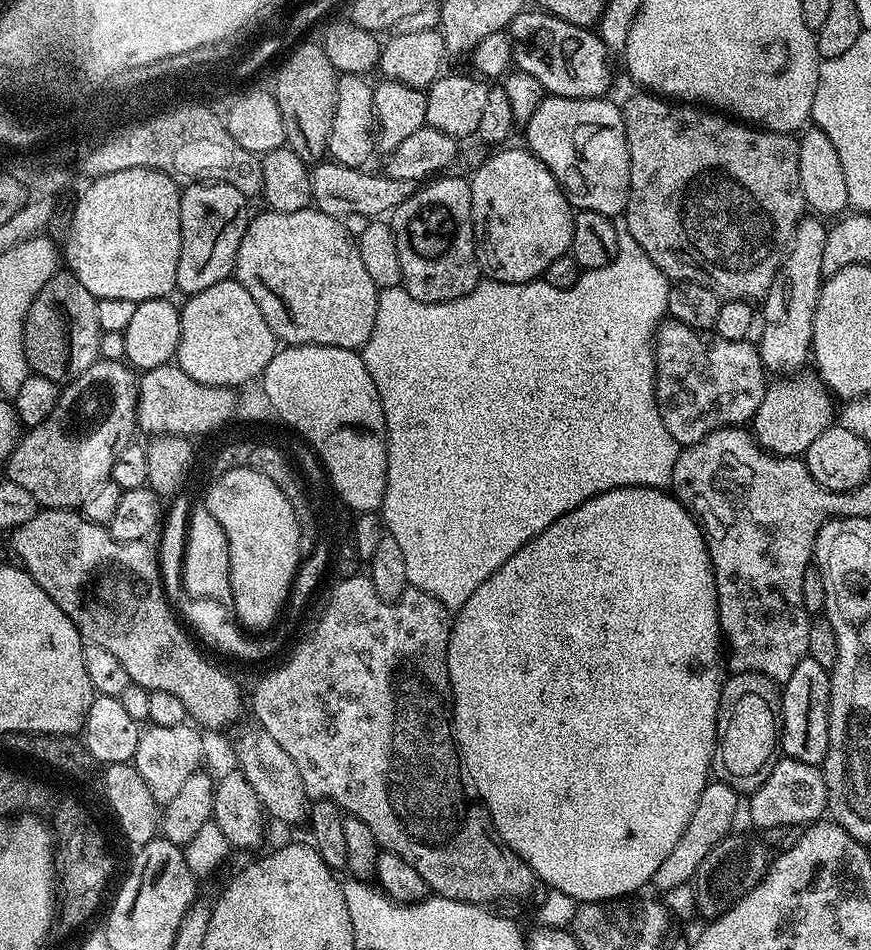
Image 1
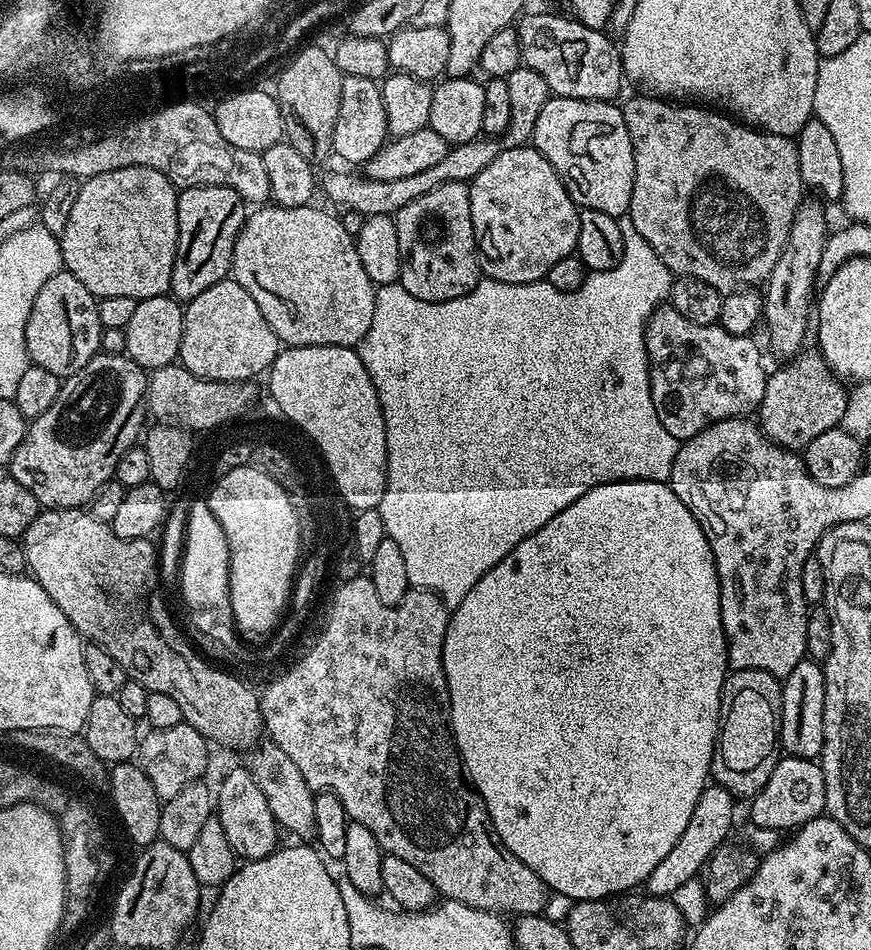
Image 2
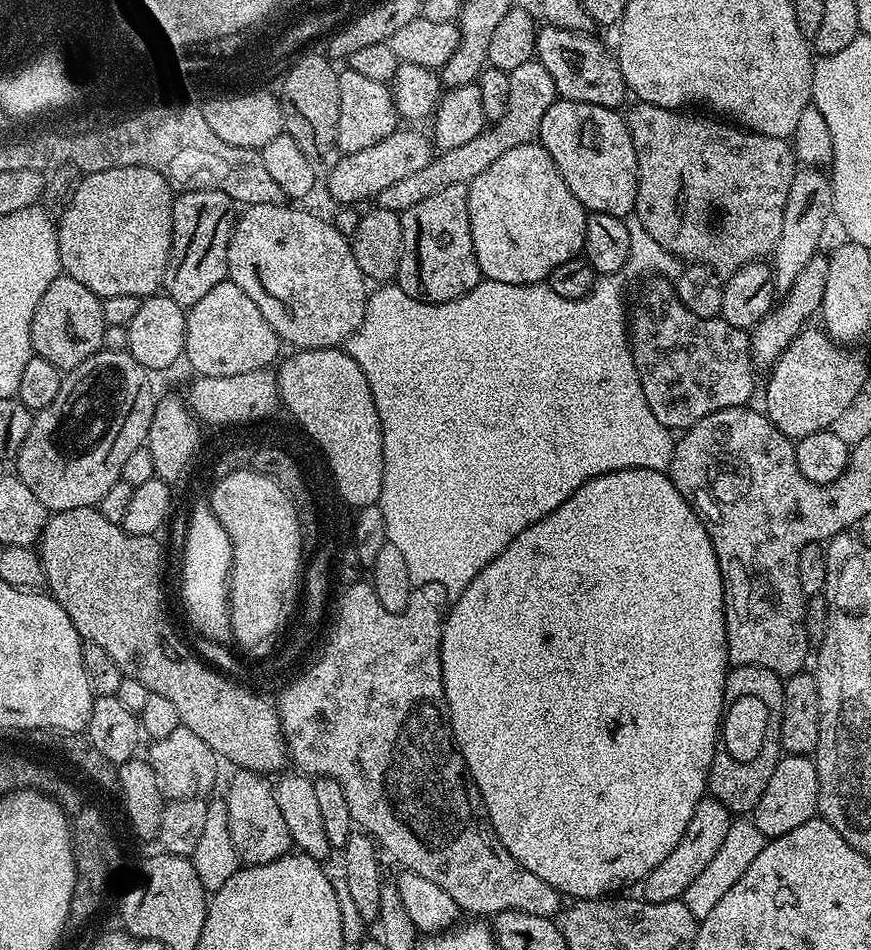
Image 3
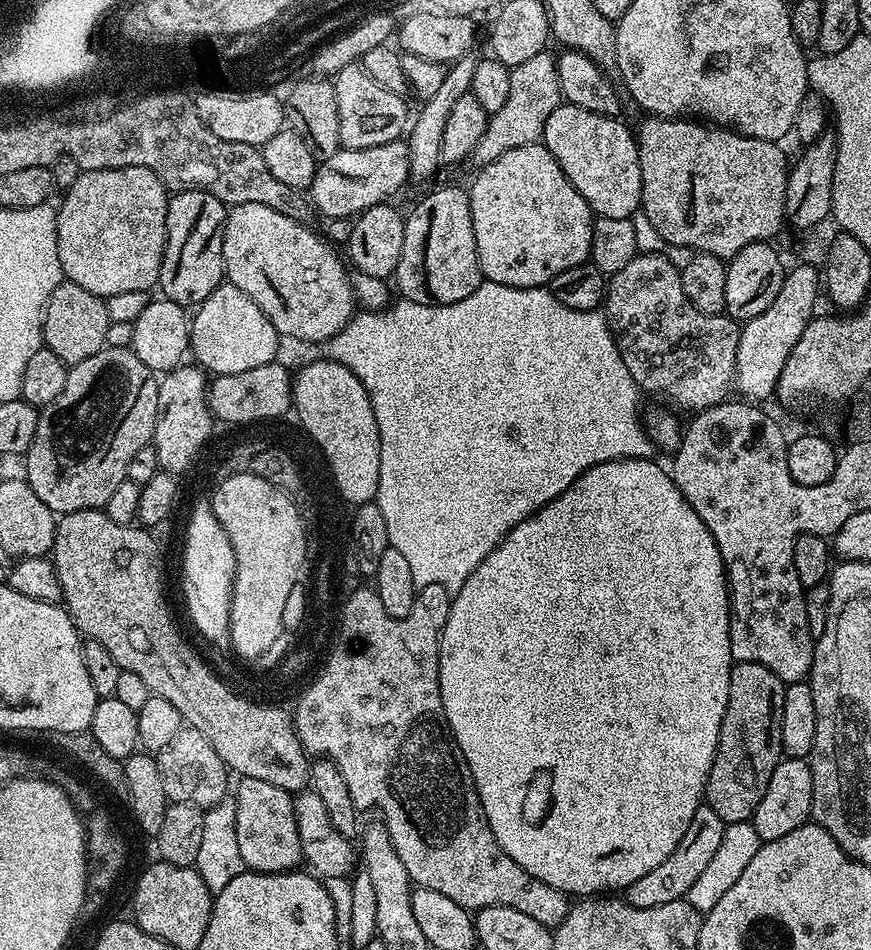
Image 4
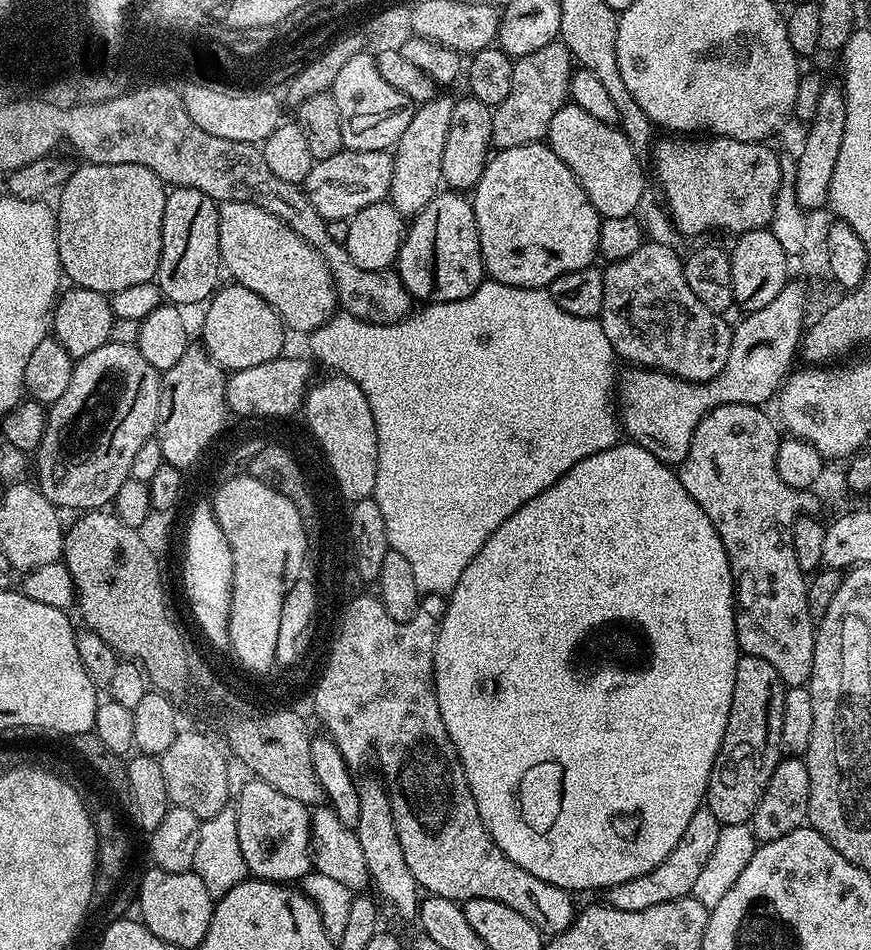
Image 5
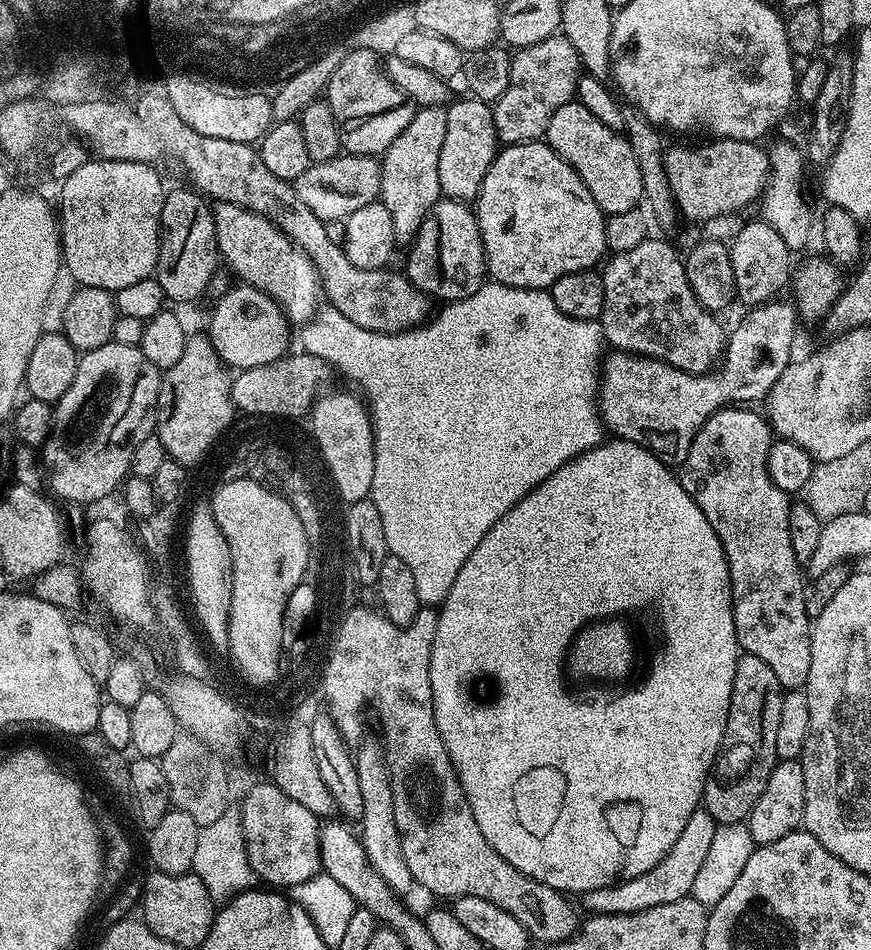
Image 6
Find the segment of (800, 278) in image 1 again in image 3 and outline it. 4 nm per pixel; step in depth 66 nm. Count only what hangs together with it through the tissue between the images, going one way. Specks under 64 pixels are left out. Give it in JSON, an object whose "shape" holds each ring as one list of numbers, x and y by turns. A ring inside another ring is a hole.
{"shape":[[807,166,801,167,796,173,794,182,790,182,790,198,786,198,786,214,782,214,782,234,778,238,776,247,770,256,770,263,773,267,772,277,776,283,777,293,783,294,790,290,790,286,794,286,794,282,798,278,798,274,802,274,802,270,806,266,806,262,810,262,810,258,817,255,820,239,824,236,824,231,828,228,828,220,833,219,832,210,832,181,829,173,824,170,817,170]]}

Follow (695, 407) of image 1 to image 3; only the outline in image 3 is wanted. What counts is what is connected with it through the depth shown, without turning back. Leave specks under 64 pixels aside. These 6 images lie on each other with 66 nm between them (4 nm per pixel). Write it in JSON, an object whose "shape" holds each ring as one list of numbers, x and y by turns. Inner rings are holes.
{"shape":[[667,279,653,280,656,281,641,290,636,305,633,308,631,305,628,312,628,346,642,382,642,394,646,394,646,402,650,402,650,410,654,410,654,418,669,430,683,430,692,428,694,422,706,418,706,414,745,407,756,388,749,333,743,328,730,326,730,322,720,316,698,318,698,314,690,314]]}

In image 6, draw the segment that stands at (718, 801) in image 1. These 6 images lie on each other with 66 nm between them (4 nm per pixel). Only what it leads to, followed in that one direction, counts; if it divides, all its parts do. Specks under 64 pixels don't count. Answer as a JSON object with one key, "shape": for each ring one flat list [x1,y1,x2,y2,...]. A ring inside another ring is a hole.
{"shape":[[697,810,694,814,690,814,678,842,674,842,670,854,666,854,666,858,662,858,662,862,658,862,654,870,638,874,638,878,621,880,619,884,602,886,598,890,583,893,585,913,594,916,634,914,638,910,650,910,650,906,662,906,662,902,678,902,678,898,691,896,694,877,702,867,707,852,710,851,710,841,714,838,716,826,715,818,706,810]]}

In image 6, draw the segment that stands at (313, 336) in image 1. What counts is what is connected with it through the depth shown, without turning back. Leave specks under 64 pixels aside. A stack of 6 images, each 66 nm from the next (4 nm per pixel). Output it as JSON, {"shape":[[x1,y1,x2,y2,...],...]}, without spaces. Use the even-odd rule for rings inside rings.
{"shape":[[215,201,211,205,212,217,216,223,216,247,219,255,237,272,243,283,252,288,262,290,267,296,272,296,284,309,289,321,299,326,306,323,316,311,322,300,320,279,316,276,311,262,304,257,303,252,292,243,286,234,282,234,264,216,247,212,242,206,230,202]]}

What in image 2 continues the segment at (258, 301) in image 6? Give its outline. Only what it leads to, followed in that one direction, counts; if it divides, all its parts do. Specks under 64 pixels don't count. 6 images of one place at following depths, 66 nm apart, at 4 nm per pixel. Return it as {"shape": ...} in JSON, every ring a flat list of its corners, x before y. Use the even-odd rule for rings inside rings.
{"shape":[[225,278,218,281,210,290,202,290,193,300,187,301,184,308,184,329,182,330,182,346,180,347,179,363,183,364,190,374,203,380,217,380,218,382,255,381,255,376,263,377,272,367,274,358,282,351,282,342,274,334,270,322,262,314,258,302,242,290,238,281]]}

